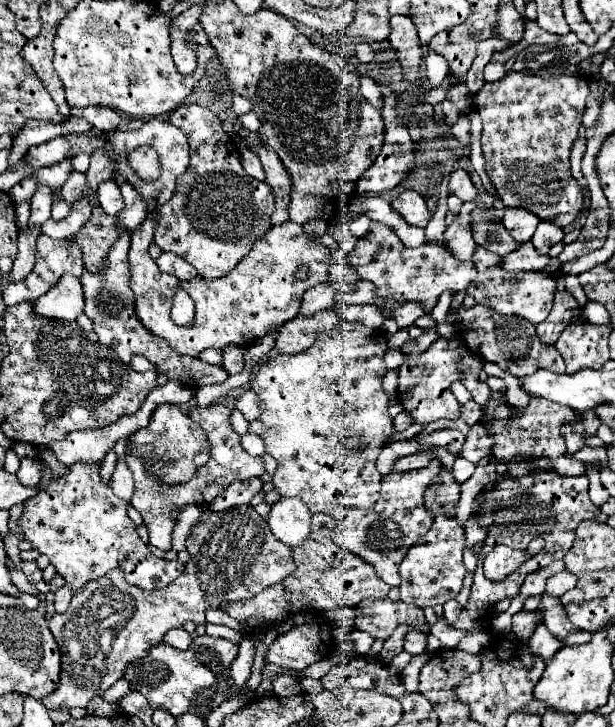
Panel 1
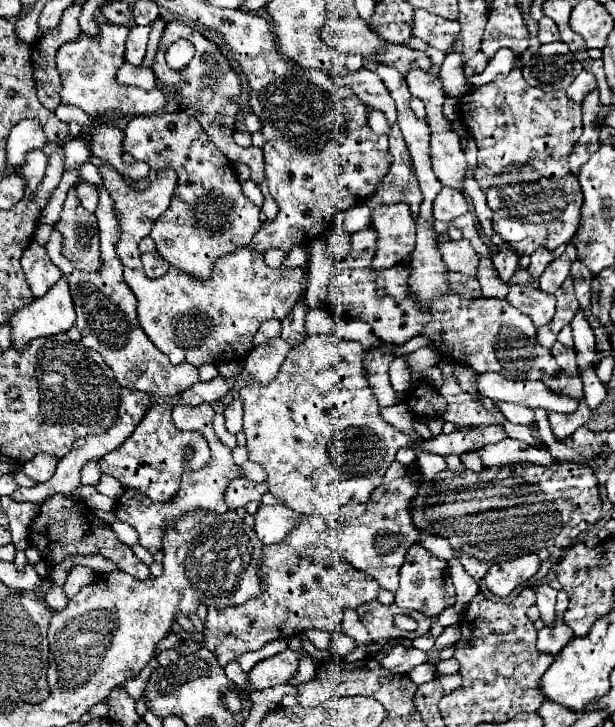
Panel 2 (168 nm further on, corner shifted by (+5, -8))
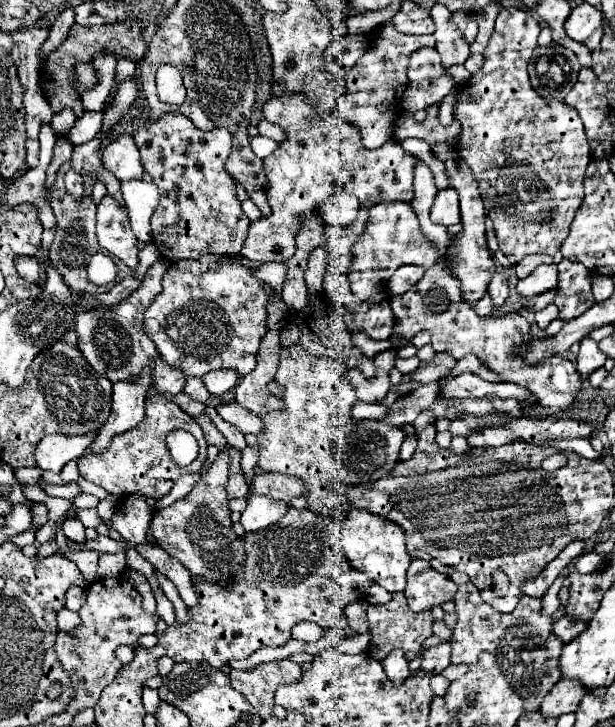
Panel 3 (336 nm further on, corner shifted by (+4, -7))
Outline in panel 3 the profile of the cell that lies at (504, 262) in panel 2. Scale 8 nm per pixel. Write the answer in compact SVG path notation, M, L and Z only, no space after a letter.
M494 275L490 287L488 287L488 295L492 299L494 309L500 309L504 305L504 301L508 299L508 281L502 275Z

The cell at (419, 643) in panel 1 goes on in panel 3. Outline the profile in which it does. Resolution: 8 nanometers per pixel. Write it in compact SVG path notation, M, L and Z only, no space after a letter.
M394 649L384 661L382 661L382 667L388 675L388 679L396 685L404 683L408 677L410 677L410 671L408 671L408 661L404 657L404 651L400 649Z

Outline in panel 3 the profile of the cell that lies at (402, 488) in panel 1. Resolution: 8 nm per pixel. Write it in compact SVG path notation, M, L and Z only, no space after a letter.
M350 509L348 519L344 523L344 529L342 529L340 543L342 543L342 547L350 559L350 565L356 571L366 573L374 583L382 585L390 593L404 591L410 555L404 547L404 531L396 523L390 523L382 517L368 513L368 511Z

